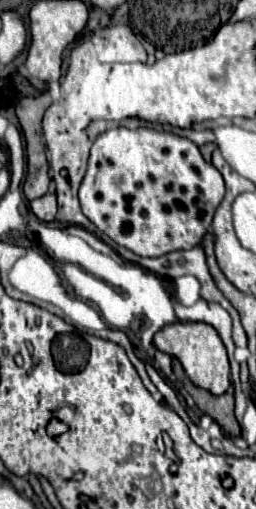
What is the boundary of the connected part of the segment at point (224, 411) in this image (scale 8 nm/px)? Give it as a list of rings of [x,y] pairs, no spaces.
[[[173,358],[173,372],[177,376],[177,380],[181,380],[183,388],[193,396],[197,408],[203,412],[203,414],[209,414],[211,418],[217,420],[217,424],[225,430],[227,436],[239,436],[239,422],[235,420],[233,416],[233,394],[221,394],[221,396],[213,396],[211,392],[203,390],[203,388],[197,388],[183,372],[181,364],[177,358]]]

